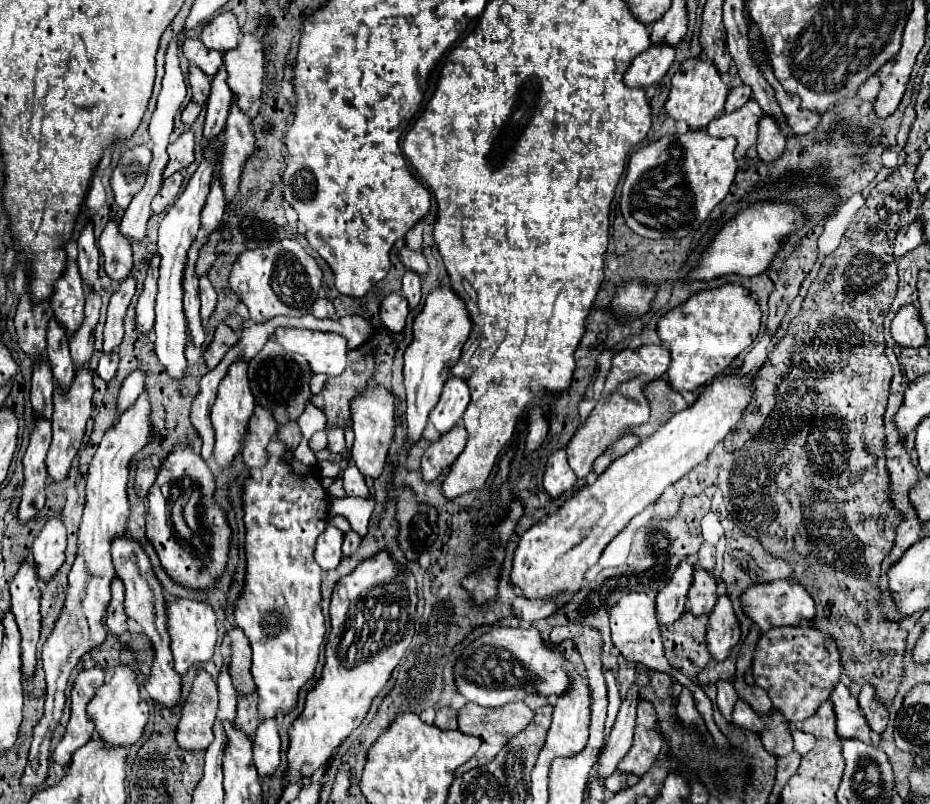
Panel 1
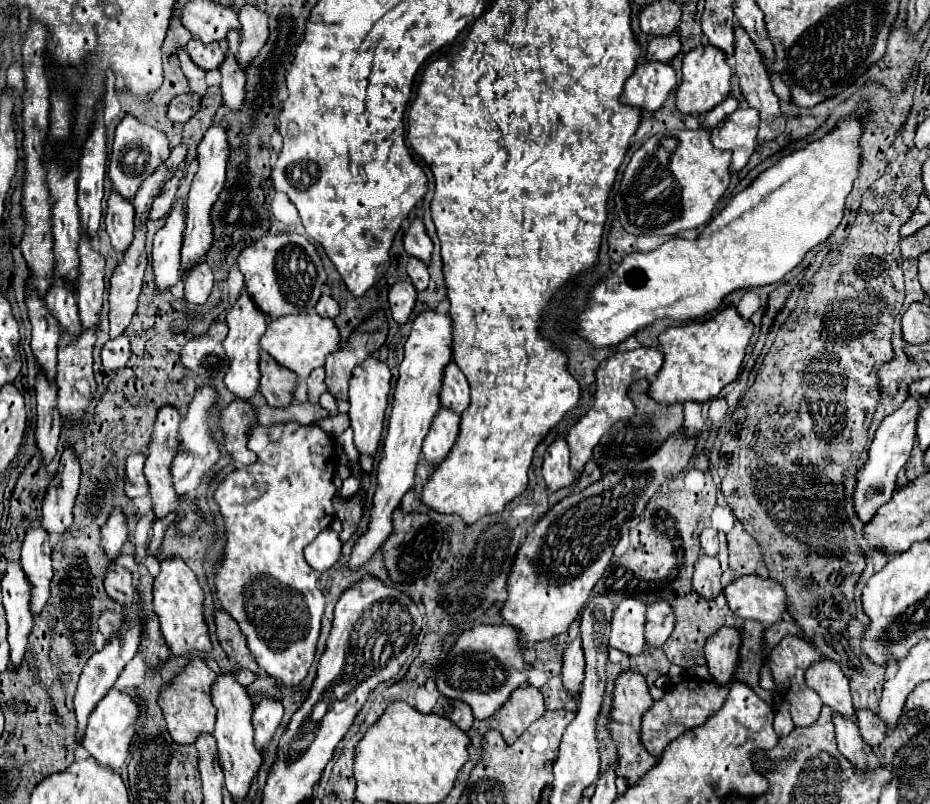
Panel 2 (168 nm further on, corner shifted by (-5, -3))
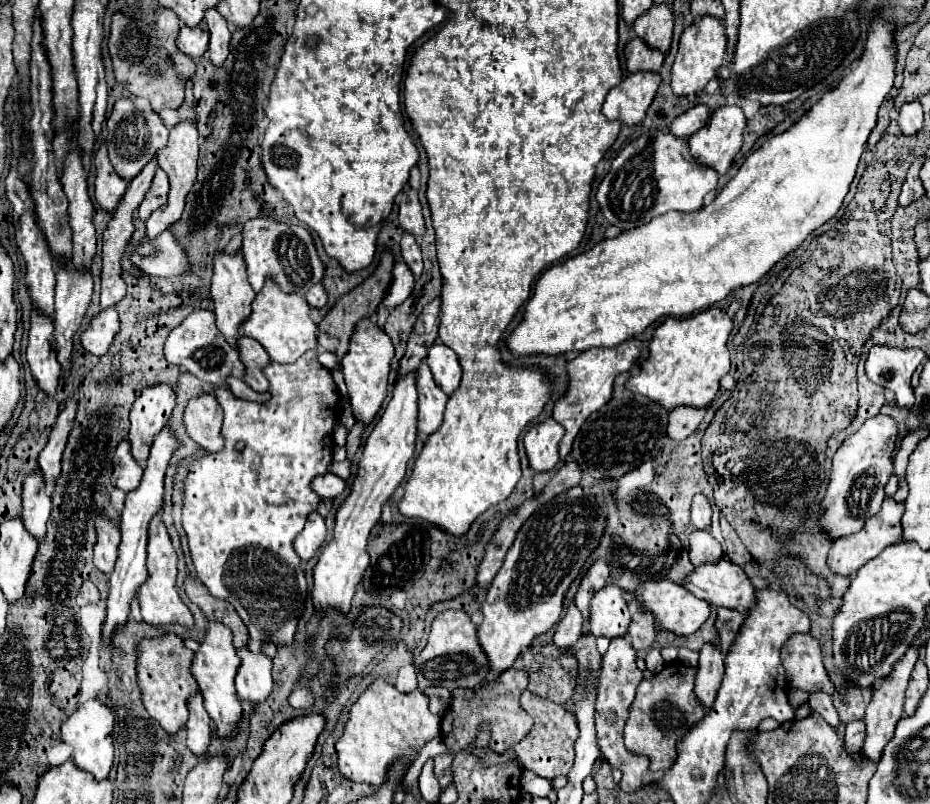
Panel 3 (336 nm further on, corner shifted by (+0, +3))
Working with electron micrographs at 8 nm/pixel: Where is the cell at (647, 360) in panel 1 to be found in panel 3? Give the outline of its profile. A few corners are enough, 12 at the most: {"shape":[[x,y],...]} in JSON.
{"shape":[[638,339],[588,349],[566,363],[568,389],[552,417],[560,457],[582,421],[610,401],[614,377],[648,357]]}

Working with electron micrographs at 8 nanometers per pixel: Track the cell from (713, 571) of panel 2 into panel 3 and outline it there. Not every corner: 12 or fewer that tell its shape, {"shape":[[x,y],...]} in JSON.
{"shape":[[710,531],[690,535],[690,561],[694,567],[720,561],[722,547]]}

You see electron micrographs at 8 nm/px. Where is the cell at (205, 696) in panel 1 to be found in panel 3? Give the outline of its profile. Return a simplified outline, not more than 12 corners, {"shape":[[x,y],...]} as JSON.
{"shape":[[174,633],[142,639],[142,703],[166,733],[198,691],[192,651]]}

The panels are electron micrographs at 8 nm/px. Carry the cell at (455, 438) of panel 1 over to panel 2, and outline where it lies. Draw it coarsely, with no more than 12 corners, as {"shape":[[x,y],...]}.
{"shape":[[439,411],[423,443],[439,465],[459,437],[459,415]]}

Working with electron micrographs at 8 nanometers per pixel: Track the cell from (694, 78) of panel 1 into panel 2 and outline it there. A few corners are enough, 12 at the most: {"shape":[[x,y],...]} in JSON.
{"shape":[[707,45],[683,57],[677,109],[705,115],[727,99],[733,71]]}

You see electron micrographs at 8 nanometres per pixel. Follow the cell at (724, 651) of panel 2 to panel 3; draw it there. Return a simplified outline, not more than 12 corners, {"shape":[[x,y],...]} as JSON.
{"shape":[[716,645],[700,651],[694,691],[706,711],[714,705],[722,677]]}

